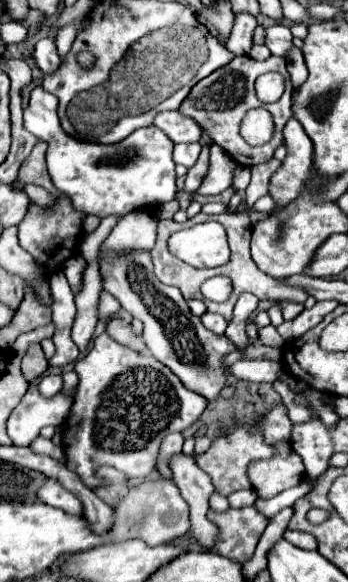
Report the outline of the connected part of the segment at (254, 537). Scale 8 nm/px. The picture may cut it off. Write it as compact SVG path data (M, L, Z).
M254 505L244 509L228 509L226 513L210 511L210 519L220 529L216 551L240 565L254 555L260 533L264 533L268 525L268 519Z

